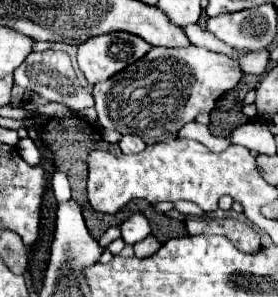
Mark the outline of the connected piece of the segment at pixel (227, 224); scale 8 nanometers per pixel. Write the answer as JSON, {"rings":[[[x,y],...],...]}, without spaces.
{"rings":[[[187,219],[189,235],[225,235],[243,253],[257,253],[261,249],[257,231],[237,219]]]}

